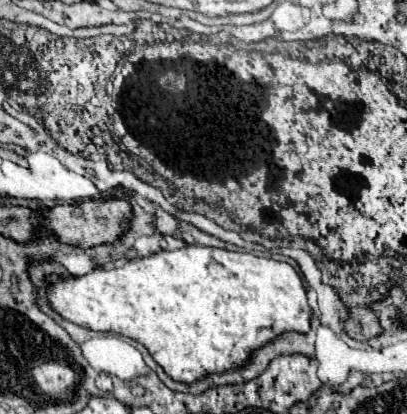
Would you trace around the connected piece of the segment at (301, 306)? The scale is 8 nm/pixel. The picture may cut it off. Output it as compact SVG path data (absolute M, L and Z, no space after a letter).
M187 244L185 248L127 260L121 268L117 266L113 270L95 268L91 274L81 278L57 280L53 276L47 296L51 308L73 324L137 340L149 350L153 360L169 378L185 384L195 384L199 378L207 378L207 374L223 374L223 370L243 366L243 362L251 358L251 350L259 350L259 346L275 342L279 334L307 334L311 328L311 310L305 286L291 264L199 244Z

